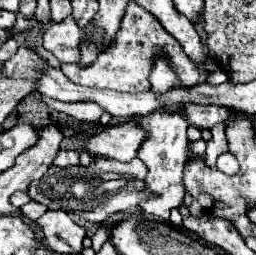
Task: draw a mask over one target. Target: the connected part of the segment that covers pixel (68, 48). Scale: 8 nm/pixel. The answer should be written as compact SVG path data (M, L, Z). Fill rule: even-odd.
M68 16L66 20L58 24L50 24L44 34L44 48L50 50L60 62L78 62L80 50L78 42L86 34L90 34L92 26L88 24L86 28L80 28L74 16Z

